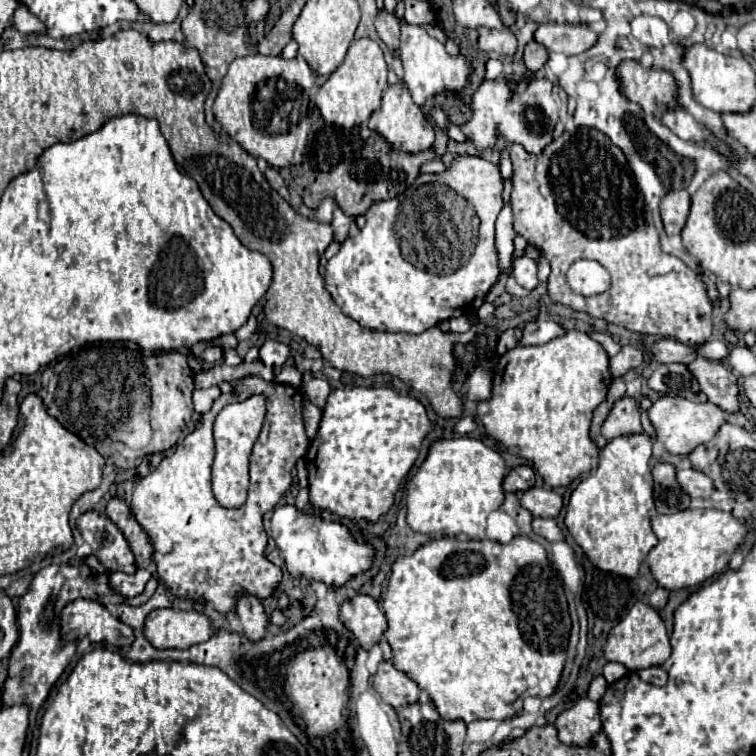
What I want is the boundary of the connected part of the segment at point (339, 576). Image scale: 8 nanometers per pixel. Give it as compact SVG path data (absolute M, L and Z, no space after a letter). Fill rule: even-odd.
M279 505L275 509L271 519L271 537L275 539L281 557L285 559L287 569L293 577L309 577L325 583L327 587L339 587L353 575L371 567L371 545L357 543L343 525L305 515L293 505Z

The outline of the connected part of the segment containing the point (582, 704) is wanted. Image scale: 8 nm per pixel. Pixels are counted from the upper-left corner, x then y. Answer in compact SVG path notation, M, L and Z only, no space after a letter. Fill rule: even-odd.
M587 696L580 698L557 717L555 727L562 743L580 747L590 745L591 739L602 729L599 705Z

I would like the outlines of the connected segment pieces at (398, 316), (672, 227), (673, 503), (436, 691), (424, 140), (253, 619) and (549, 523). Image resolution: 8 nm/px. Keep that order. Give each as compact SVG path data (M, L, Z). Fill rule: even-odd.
M459 155L443 175L421 173L417 181L403 195L391 201L389 199L377 201L367 209L365 213L367 223L359 231L359 235L353 239L347 237L339 253L327 261L325 289L331 293L333 301L339 305L339 309L345 315L355 319L359 325L375 331L419 335L451 317L475 313L483 305L485 295L501 275L499 253L495 247L495 221L503 209L501 193L503 193L503 179L499 175L499 167L495 167L493 163L481 157ZM453 255L459 257L459 263L467 261L467 265L459 265L455 273L451 273L455 265Z
M685 189L667 191L661 199L661 219L667 235L681 233L689 215L689 193Z
M659 463L653 467L653 479L655 479L655 507L657 513L677 513L683 509L689 509L689 495L683 493L675 479L675 467L669 463Z
M517 535L513 537L509 543L497 543L491 539L469 539L469 541L459 541L453 537L443 537L443 539L433 539L425 545L421 545L413 555L403 555L397 557L397 561L391 567L391 577L389 577L389 585L385 589L385 599L383 599L383 609L387 615L387 631L385 631L385 639L391 645L393 651L393 663L399 671L407 673L419 687L421 687L420 703L431 702L435 705L439 715L447 721L465 721L471 723L475 719L509 719L515 713L517 703L527 697L527 695L541 695L541 697L549 697L561 677L563 665L565 665L565 651L567 651L567 641L569 641L569 629L571 629L571 619L569 619L569 611L567 611L567 599L563 589L559 589L557 583L551 583L553 577L553 569L549 565L547 553L545 549L529 539L527 535Z
M395 83L389 85L389 89L383 95L383 105L381 109L377 109L371 119L369 119L369 129L375 129L377 133L381 133L395 149L399 151L407 151L407 153L419 153L419 151L427 151L431 149L433 141L435 141L435 129L433 125L427 121L427 117L423 115L423 111L411 101L411 93L405 85Z
M243 595L237 601L237 615L243 623L243 633L251 641L259 641L265 635L267 615L263 611L261 601L255 595Z
M541 517L533 519L533 531L537 535L545 537L549 543L555 543L555 541L563 541L565 539L565 535L559 529L559 525L557 525L555 519L541 519Z

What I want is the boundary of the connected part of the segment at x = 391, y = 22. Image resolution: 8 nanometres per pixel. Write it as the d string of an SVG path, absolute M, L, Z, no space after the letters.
M381 9L381 23L375 23L375 29L377 29L377 35L381 37L381 41L391 49L395 51L397 45L399 45L399 21L393 13L387 13L385 9Z

